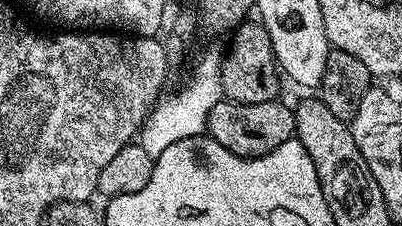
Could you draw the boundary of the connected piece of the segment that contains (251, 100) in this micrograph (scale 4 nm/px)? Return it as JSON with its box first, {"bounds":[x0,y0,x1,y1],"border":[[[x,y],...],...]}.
{"bounds":[218,20,282,104],"border":[[[245,20],[231,31],[228,40],[228,51],[225,52],[224,59],[221,57],[218,62],[220,87],[224,98],[238,104],[266,104],[277,101],[281,97],[282,71],[276,65],[274,48],[270,44],[266,28],[259,21]]]}

